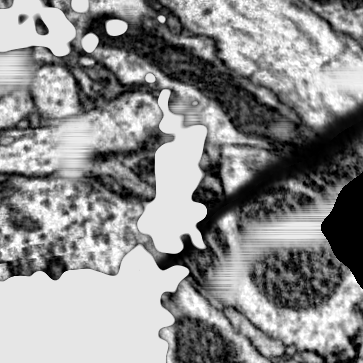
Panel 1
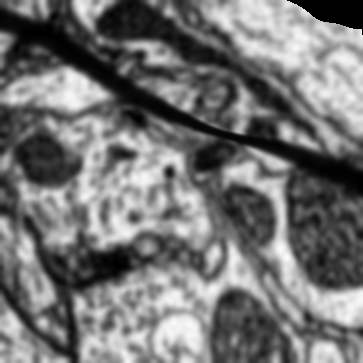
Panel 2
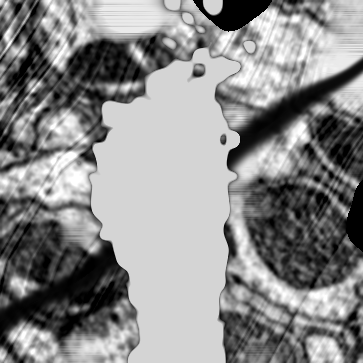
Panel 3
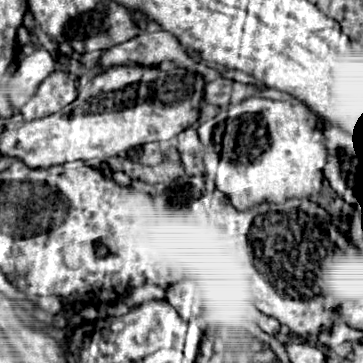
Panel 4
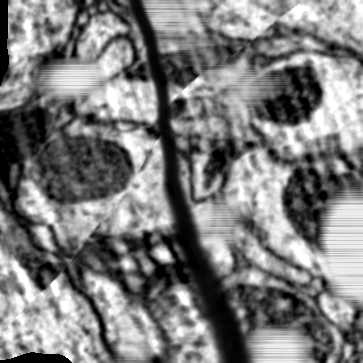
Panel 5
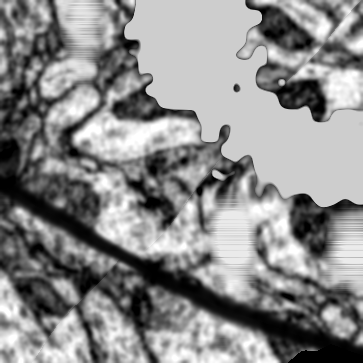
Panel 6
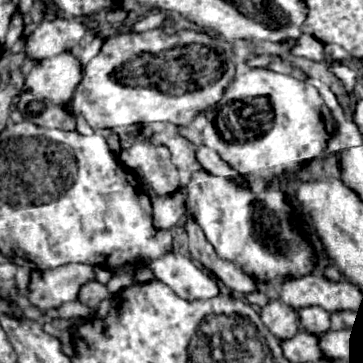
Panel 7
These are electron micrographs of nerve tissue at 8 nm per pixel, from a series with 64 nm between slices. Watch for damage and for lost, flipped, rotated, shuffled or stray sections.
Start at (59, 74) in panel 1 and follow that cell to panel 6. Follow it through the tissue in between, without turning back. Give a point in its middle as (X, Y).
(67, 114)

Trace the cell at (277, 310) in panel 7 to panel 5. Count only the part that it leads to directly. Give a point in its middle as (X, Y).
(342, 312)

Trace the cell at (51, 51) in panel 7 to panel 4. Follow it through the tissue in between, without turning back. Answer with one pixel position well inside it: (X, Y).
(32, 70)

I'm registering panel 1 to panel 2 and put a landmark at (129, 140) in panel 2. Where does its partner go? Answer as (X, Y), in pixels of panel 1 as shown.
(101, 204)

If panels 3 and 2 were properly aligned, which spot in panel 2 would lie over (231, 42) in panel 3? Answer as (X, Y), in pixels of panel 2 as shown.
(251, 0)

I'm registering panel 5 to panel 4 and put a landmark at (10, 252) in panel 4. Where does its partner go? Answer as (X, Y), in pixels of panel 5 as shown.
(61, 215)

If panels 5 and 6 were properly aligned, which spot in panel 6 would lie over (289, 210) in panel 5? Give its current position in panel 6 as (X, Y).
(296, 232)

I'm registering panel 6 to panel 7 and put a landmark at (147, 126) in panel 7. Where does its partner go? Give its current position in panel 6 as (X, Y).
(169, 154)

